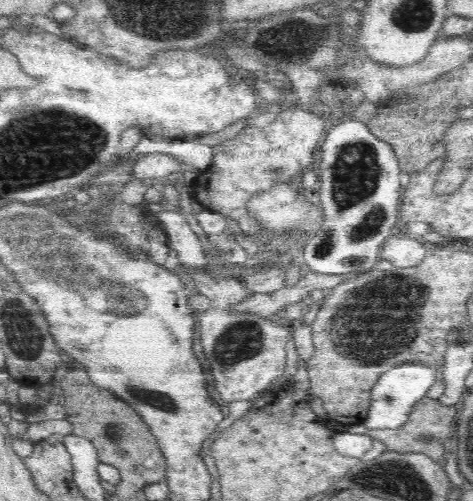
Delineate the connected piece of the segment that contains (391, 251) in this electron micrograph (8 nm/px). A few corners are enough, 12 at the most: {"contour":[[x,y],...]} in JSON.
{"contour":[[406,233],[389,237],[380,257],[399,268],[418,265],[426,247]]}

